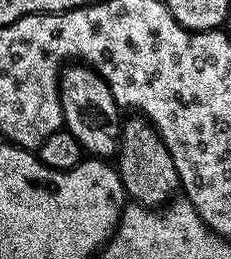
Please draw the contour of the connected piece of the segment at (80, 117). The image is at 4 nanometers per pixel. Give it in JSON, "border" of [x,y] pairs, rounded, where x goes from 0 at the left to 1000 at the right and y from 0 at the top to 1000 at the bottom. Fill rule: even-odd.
{"border":[[[368,243],[290,247],[251,305],[251,363],[268,417],[268,479],[338,541],[359,595],[407,614],[506,610],[528,548],[537,452],[442,293]]]}

